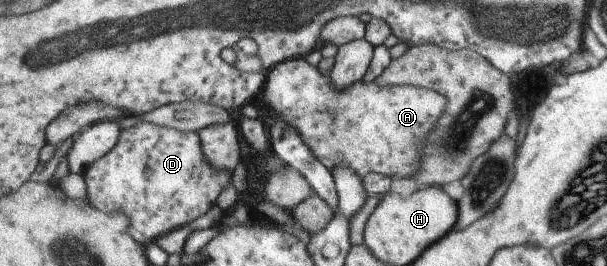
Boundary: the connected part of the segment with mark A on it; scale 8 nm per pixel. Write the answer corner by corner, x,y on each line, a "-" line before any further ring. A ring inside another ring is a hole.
295,58
277,64
265,80
266,88
263,90
263,100
271,116
271,121
280,120
298,128
300,138
310,148
312,154
329,168
352,169
358,176
364,178
370,172
382,174
402,180
414,177
420,172
422,166
422,150
432,130
438,126
442,114
446,112
448,98
436,90
418,88
418,86
388,86
382,88
376,82
356,82
350,88
336,90
331,80
331,70
324,76
318,68
310,64
306,58
-
332,86
332,98
326,96
326,88

